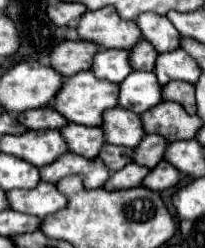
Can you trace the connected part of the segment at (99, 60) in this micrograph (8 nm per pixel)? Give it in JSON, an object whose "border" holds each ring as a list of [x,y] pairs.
{"border":[[[126,49],[98,51],[94,57],[92,71],[100,79],[106,79],[112,83],[122,83],[122,79],[126,79],[126,75],[130,75],[134,71],[130,67],[130,51],[126,51]]]}

